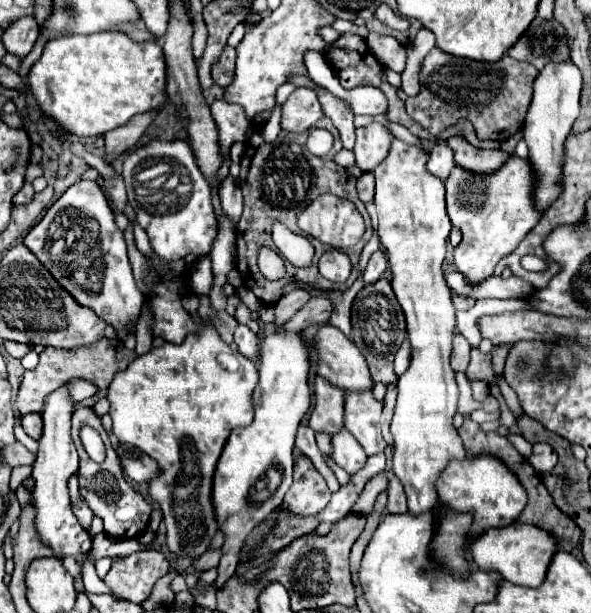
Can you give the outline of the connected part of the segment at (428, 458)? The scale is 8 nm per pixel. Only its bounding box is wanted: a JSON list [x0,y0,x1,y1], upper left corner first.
[373,139,465,515]

